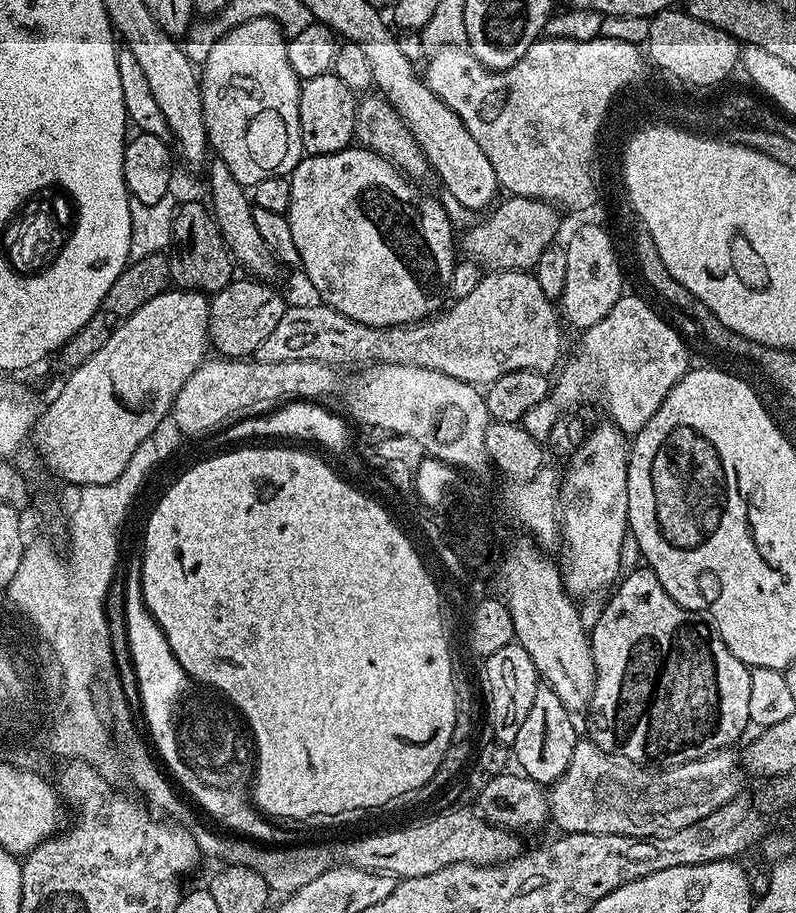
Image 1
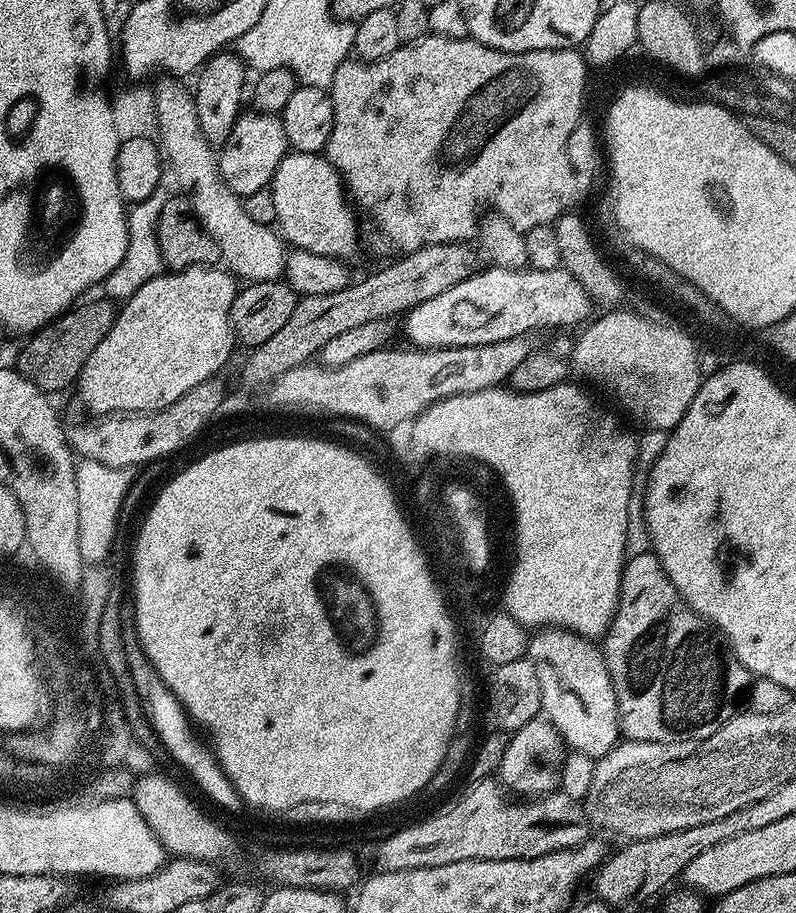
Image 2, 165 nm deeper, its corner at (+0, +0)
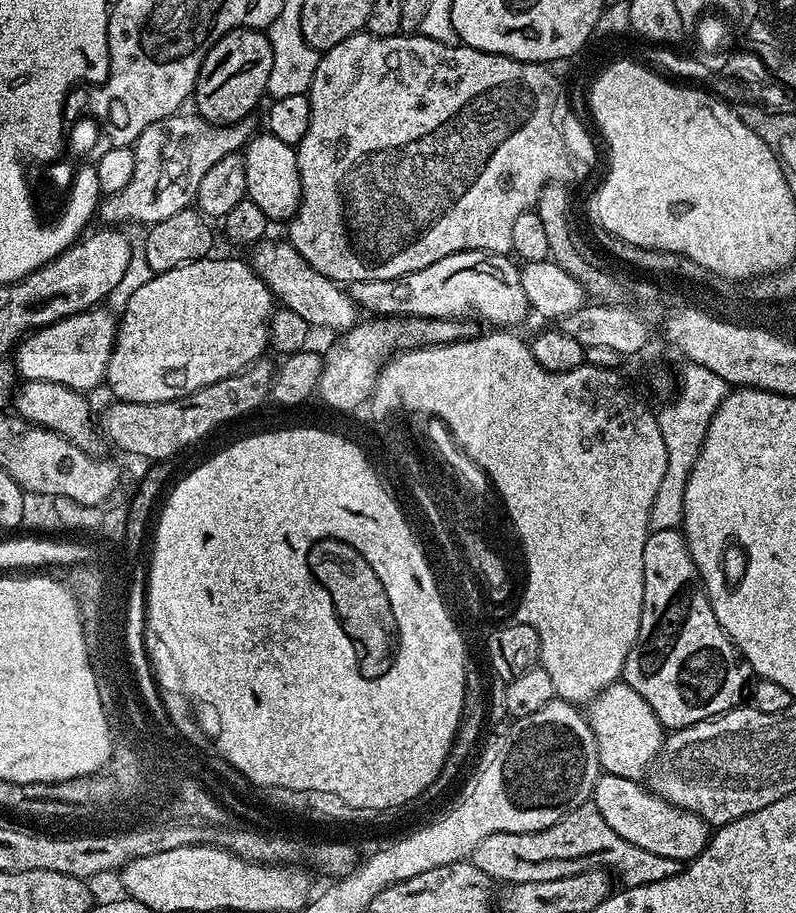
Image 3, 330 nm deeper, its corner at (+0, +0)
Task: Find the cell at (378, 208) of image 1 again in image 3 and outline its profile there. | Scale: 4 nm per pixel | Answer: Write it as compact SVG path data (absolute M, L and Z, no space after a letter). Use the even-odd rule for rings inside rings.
M264 130L244 145L242 155L246 166L247 199L252 200L258 210L262 210L269 222L291 220L300 204L300 175L295 147L282 142L282 138L274 138L271 132Z

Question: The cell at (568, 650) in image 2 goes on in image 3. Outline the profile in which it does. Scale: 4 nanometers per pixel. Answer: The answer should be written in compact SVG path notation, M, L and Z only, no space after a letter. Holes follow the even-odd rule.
M617 682L601 690L587 708L586 719L598 745L601 769L618 778L636 780L643 777L664 745L666 735L664 725L658 722L646 698L628 684Z

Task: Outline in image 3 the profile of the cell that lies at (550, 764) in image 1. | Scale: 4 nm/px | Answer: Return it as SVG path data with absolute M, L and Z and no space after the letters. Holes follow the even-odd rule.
M600 775L592 791L591 803L595 804L602 818L606 818L610 830L614 830L618 838L626 838L626 842L650 850L650 854L687 862L695 860L708 846L710 825L701 816L655 796L636 780Z

